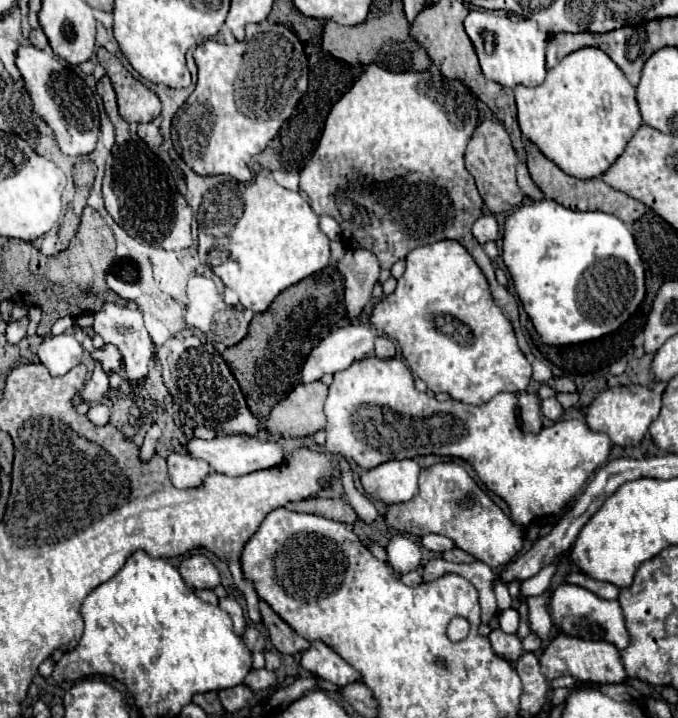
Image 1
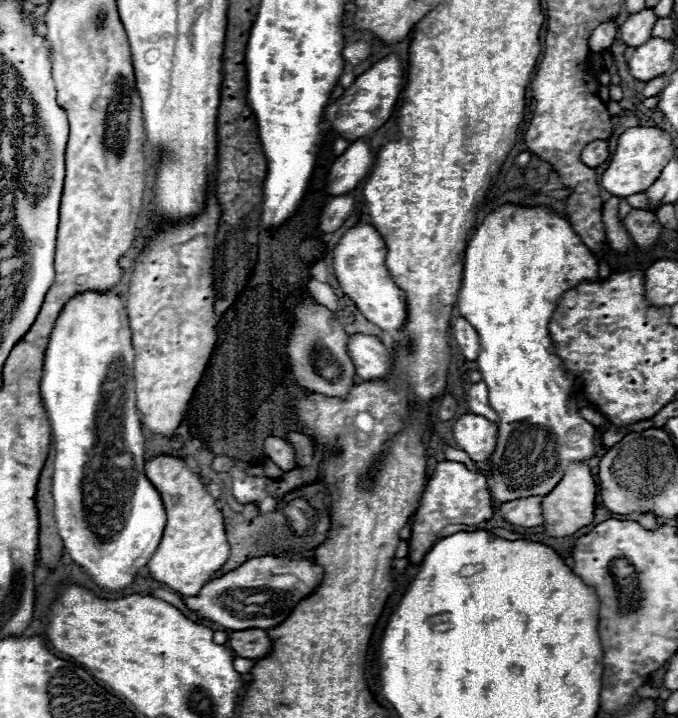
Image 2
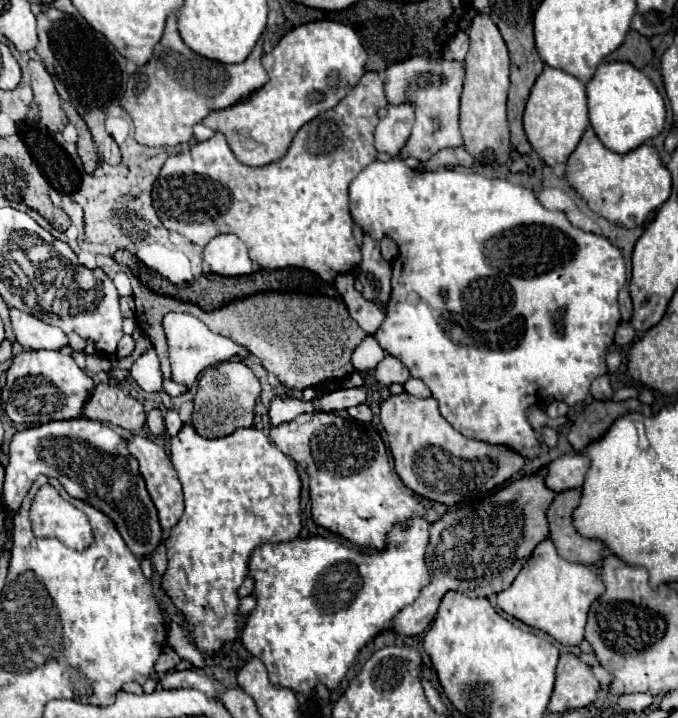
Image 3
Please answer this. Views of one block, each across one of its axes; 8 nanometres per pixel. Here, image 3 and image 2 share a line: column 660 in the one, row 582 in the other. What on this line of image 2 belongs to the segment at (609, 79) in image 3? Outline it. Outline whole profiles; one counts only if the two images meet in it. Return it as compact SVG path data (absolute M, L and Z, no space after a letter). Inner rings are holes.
M80 292L64 304L60 316L56 318L56 324L52 328L52 336L48 340L46 356L44 356L44 372L42 372L42 398L44 406L48 412L48 420L52 426L52 440L54 440L54 476L52 476L52 498L54 498L54 518L56 518L56 528L62 538L64 548L68 550L70 558L80 564L82 568L88 570L88 574L94 578L94 582L104 590L104 592L120 592L126 586L134 582L134 576L138 570L148 564L150 556L160 544L164 526L166 526L166 510L162 504L162 498L158 490L150 484L150 480L144 474L144 462L146 462L146 452L144 452L144 436L140 428L140 418L138 418L138 408L136 408L136 384L134 384L134 348L132 348L132 330L128 322L128 312L126 312L126 300L116 294L116 292Z

